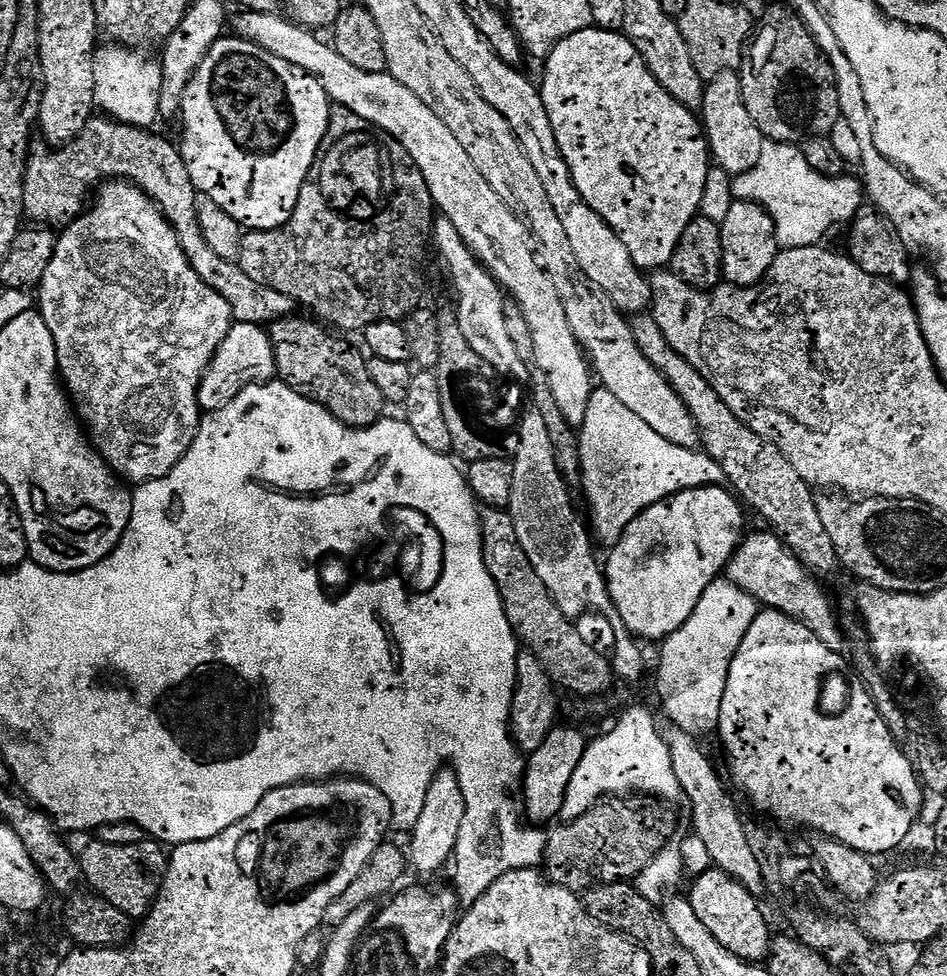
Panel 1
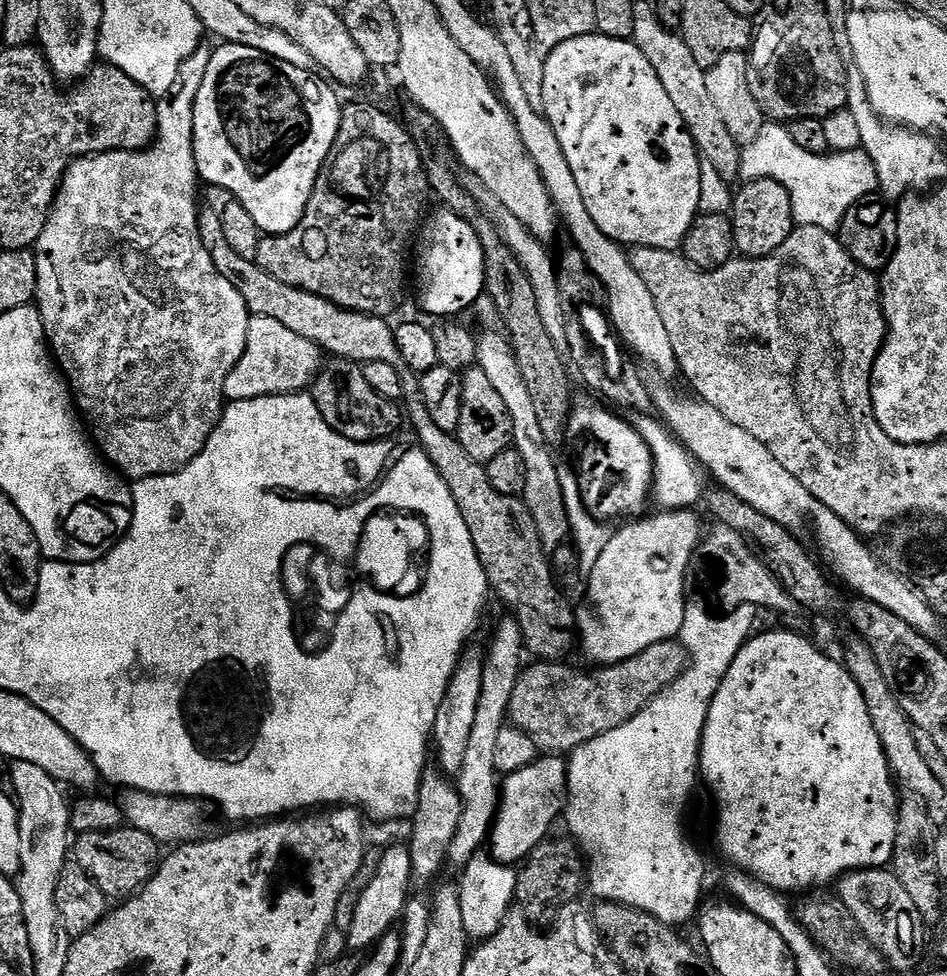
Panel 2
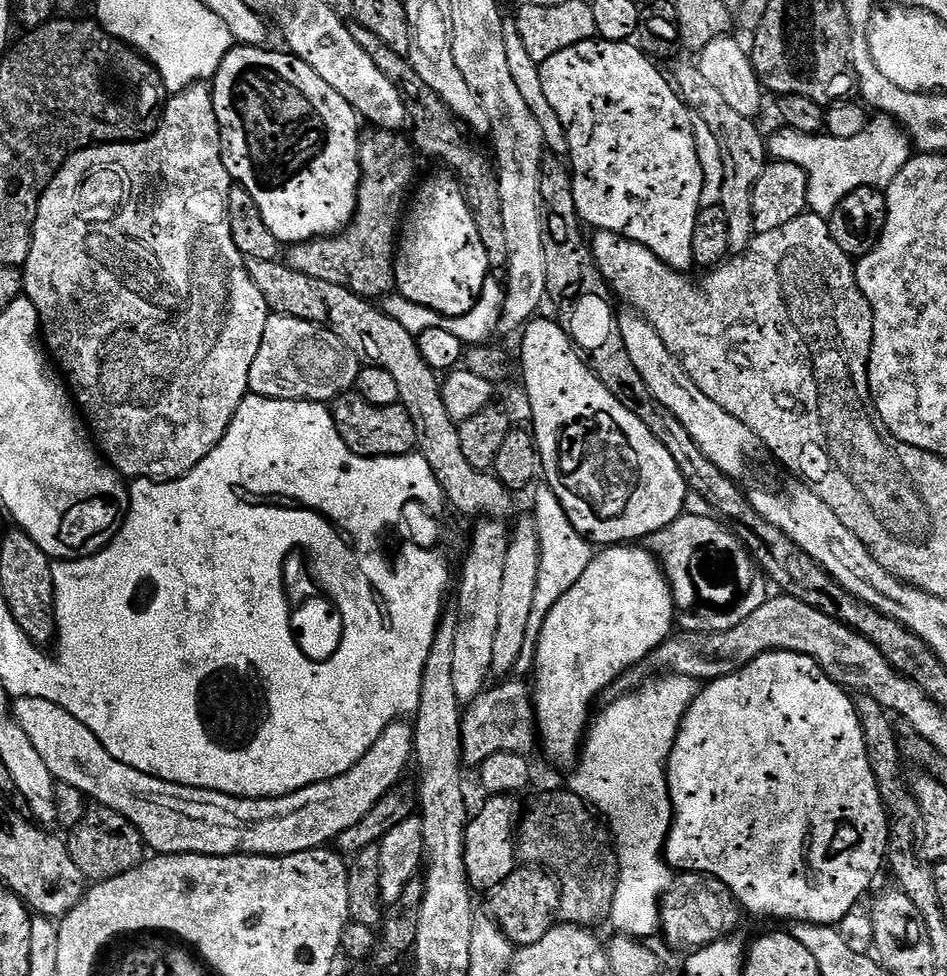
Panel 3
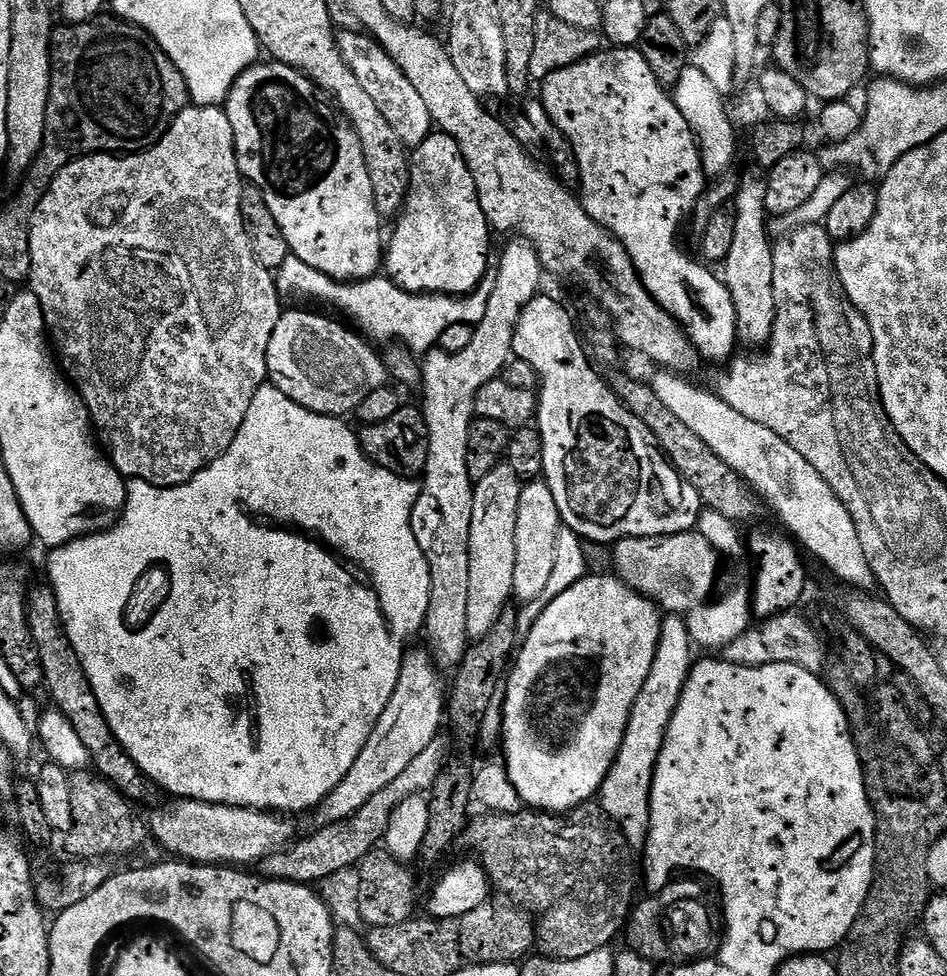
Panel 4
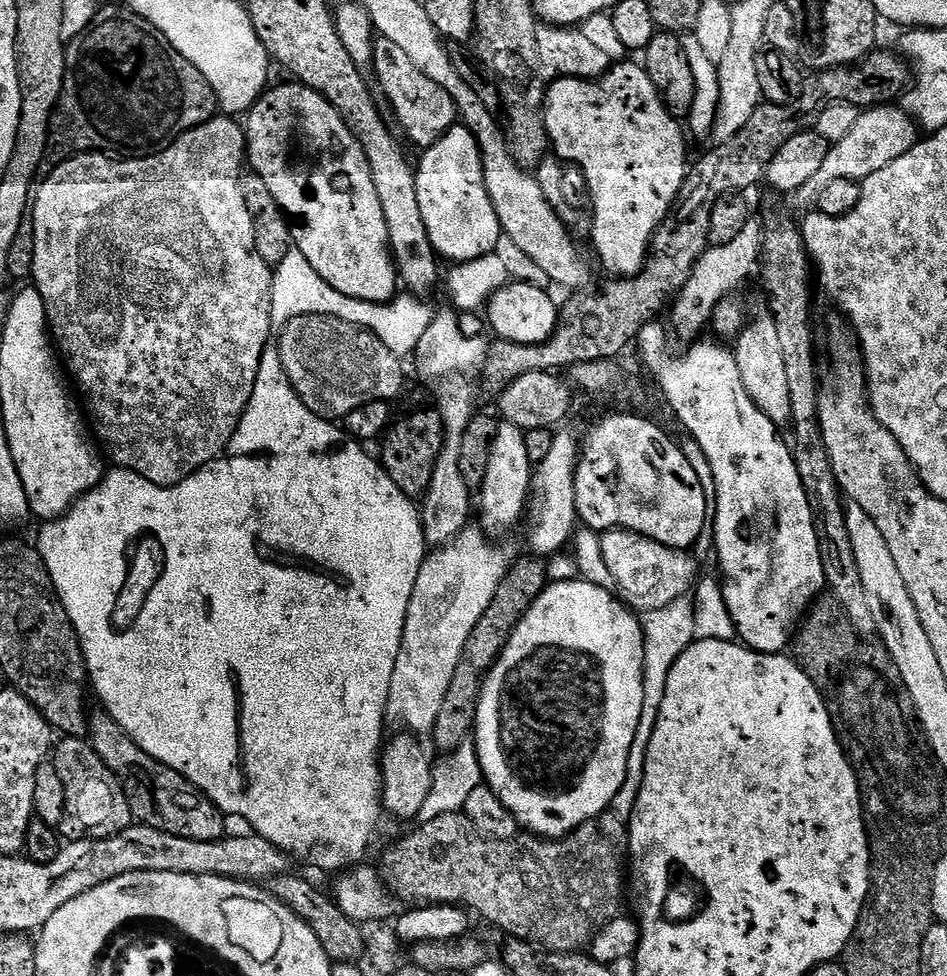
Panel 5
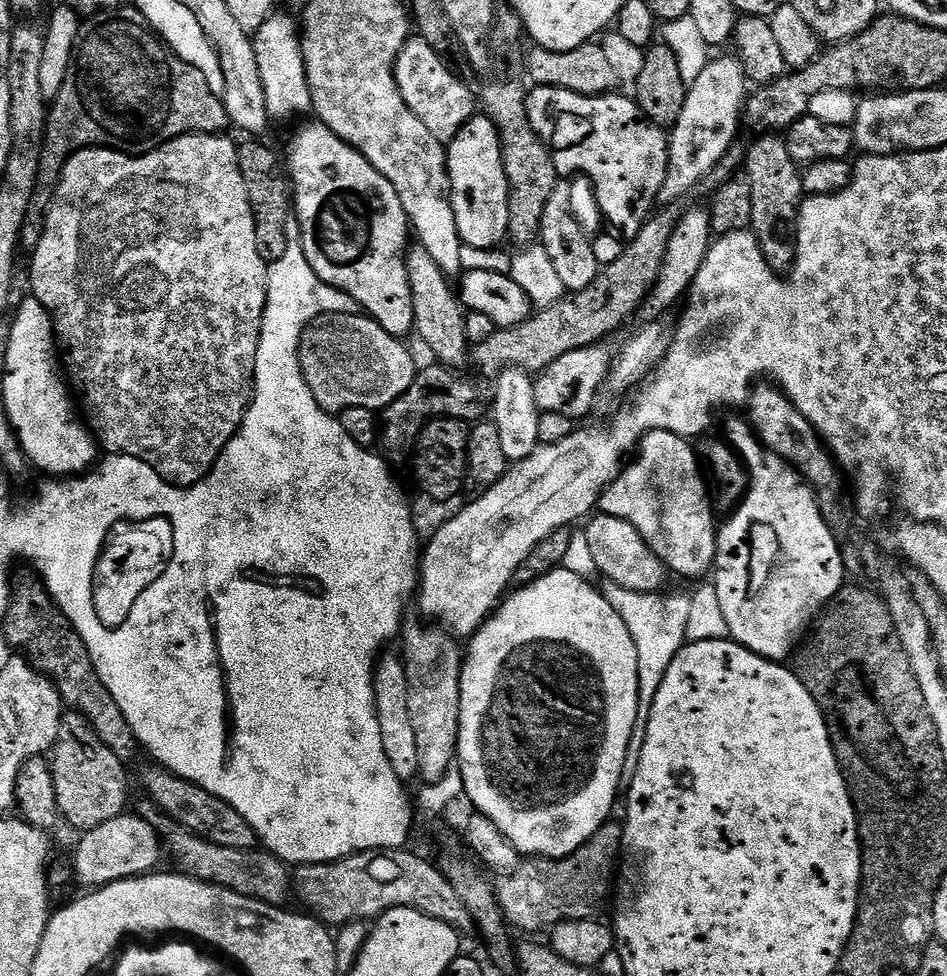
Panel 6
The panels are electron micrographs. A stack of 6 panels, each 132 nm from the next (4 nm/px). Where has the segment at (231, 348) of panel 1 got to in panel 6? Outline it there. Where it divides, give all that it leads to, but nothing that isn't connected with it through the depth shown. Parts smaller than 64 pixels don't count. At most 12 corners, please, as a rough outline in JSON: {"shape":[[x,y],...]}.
{"shape":[[349,310],[314,318],[300,369],[339,414],[386,409],[418,371],[403,339]]}

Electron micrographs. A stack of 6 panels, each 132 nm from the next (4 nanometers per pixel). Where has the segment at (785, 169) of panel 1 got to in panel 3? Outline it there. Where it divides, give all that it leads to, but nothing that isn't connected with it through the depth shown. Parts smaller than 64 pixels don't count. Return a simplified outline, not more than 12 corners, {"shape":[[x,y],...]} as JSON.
{"shape":[[891,116],[845,140],[786,127],[769,157],[808,178],[825,218],[854,190],[887,189],[914,152]]}

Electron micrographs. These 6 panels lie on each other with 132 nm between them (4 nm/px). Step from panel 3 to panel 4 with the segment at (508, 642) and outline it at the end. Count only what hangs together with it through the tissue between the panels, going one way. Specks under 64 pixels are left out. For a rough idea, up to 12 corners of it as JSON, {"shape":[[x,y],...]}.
{"shape":[[543,480],[519,494],[513,597],[537,598],[554,569],[560,511]]}

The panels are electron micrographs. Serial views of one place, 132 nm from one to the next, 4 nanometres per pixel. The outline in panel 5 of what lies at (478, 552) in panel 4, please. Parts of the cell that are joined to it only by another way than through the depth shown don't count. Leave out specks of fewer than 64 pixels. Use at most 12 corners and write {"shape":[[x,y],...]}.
{"shape":[[496,429],[478,520],[504,536],[525,519],[534,466],[524,429]]}

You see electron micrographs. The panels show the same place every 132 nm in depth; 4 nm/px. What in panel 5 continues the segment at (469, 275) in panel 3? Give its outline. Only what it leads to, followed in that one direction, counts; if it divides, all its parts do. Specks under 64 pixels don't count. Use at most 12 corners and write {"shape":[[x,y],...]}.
{"shape":[[457,122],[414,168],[437,257],[491,257],[502,229]]}

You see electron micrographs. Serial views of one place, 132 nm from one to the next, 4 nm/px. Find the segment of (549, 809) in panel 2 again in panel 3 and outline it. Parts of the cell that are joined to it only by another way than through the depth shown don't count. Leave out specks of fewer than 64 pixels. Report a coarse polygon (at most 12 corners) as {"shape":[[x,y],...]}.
{"shape":[[492,796],[464,832],[473,889],[491,890],[518,866],[522,804]]}

